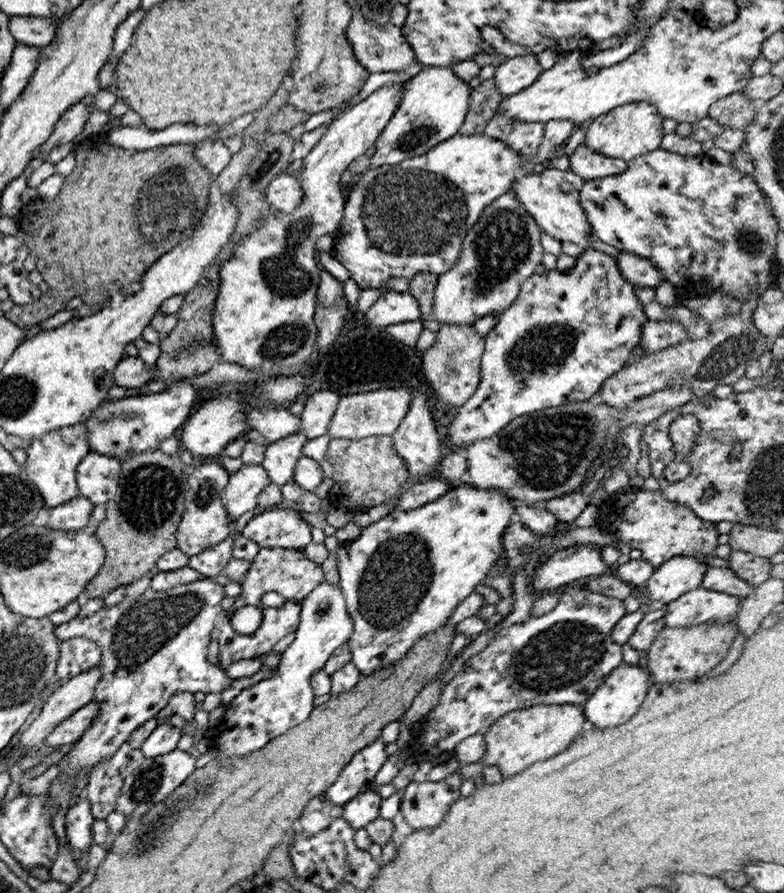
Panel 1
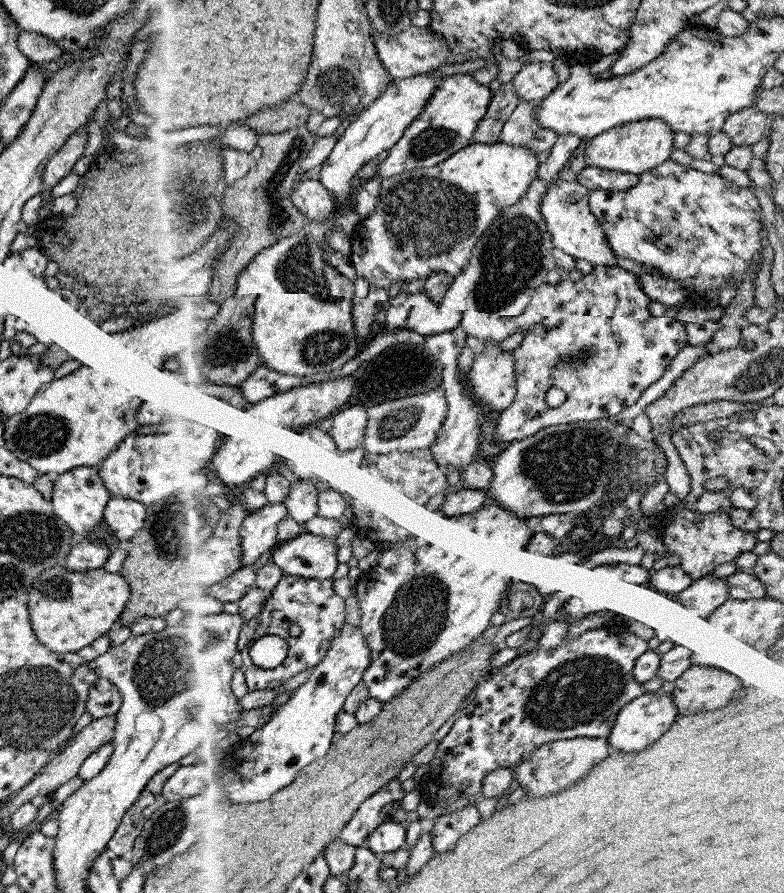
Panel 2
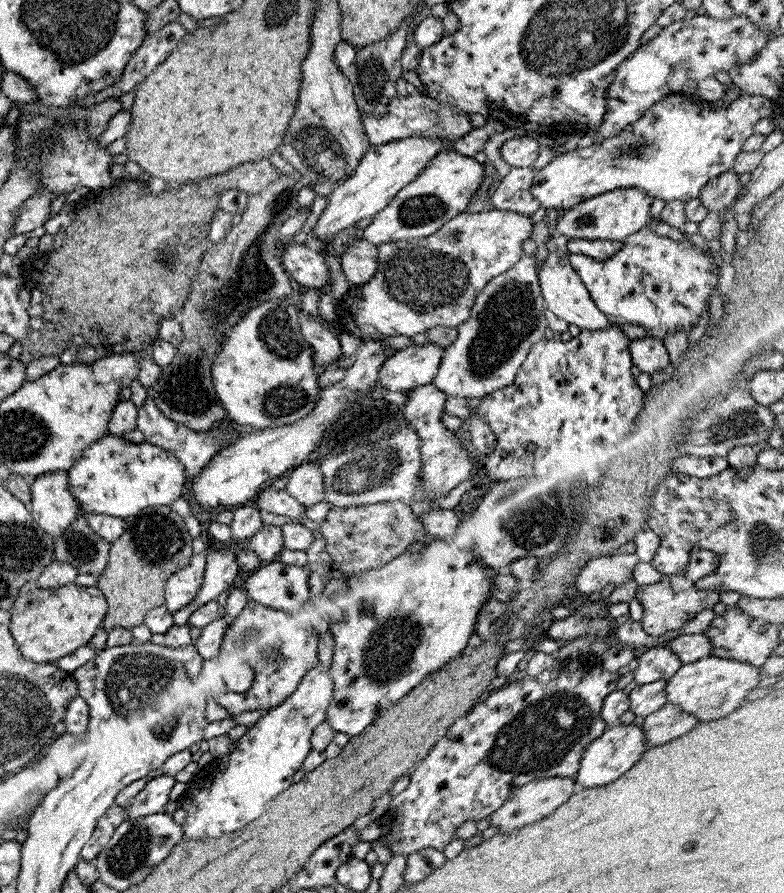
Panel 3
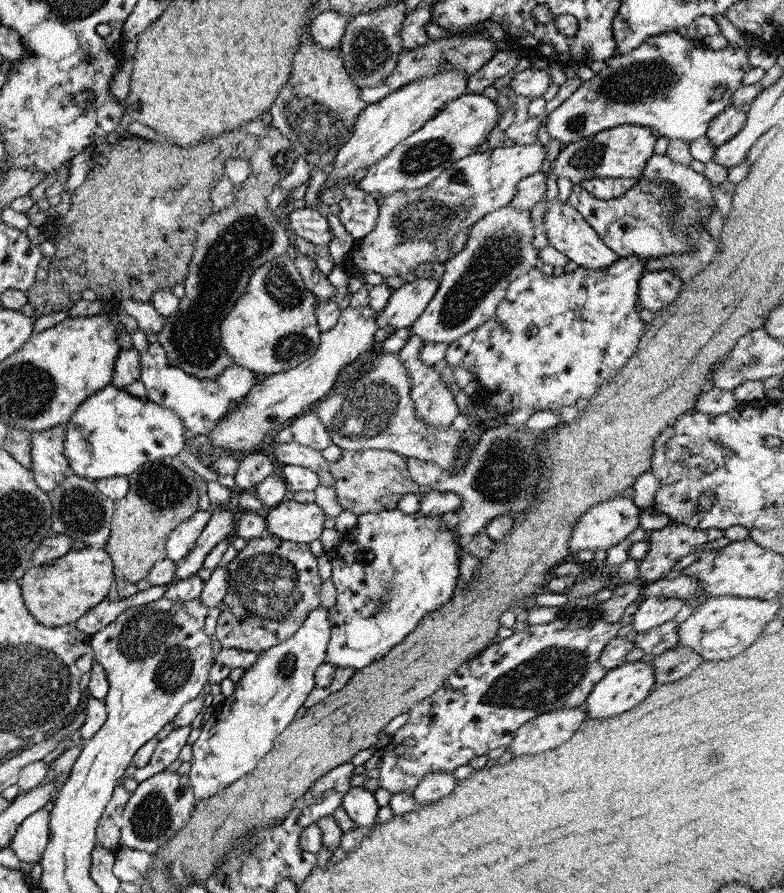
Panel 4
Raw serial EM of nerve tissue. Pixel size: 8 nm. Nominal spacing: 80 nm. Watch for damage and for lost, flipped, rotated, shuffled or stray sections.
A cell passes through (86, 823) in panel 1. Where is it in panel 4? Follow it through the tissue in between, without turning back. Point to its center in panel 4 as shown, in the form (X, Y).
(102, 862)

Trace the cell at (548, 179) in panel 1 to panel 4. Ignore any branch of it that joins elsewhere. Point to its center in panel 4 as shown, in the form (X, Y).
(568, 232)

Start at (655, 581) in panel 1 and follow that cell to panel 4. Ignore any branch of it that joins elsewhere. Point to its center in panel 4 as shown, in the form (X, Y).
(653, 612)

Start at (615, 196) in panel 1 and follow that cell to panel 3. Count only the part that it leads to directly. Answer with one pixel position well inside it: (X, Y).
(650, 281)

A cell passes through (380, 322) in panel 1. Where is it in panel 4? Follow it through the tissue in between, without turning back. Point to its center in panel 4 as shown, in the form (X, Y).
(404, 306)

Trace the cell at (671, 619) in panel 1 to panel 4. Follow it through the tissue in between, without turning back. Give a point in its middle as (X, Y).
(720, 628)

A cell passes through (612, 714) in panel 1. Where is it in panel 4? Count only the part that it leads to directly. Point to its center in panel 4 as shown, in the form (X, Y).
(622, 689)

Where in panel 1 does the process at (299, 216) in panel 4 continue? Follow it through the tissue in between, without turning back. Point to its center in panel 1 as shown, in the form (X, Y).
(282, 192)

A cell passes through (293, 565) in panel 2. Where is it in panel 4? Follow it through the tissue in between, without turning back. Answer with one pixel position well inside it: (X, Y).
(297, 523)

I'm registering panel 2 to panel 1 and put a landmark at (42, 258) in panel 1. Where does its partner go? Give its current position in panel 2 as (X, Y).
(54, 270)

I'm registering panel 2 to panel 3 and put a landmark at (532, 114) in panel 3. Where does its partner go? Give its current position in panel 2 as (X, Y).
(555, 36)

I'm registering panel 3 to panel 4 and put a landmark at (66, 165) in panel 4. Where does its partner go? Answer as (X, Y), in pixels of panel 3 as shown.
(65, 207)

